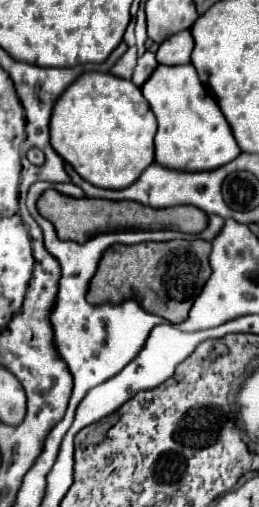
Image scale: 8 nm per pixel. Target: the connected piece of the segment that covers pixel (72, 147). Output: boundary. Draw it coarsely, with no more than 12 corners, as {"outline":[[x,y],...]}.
{"outline":[[84,72],[54,104],[50,144],[122,190],[154,162],[140,88]]}

